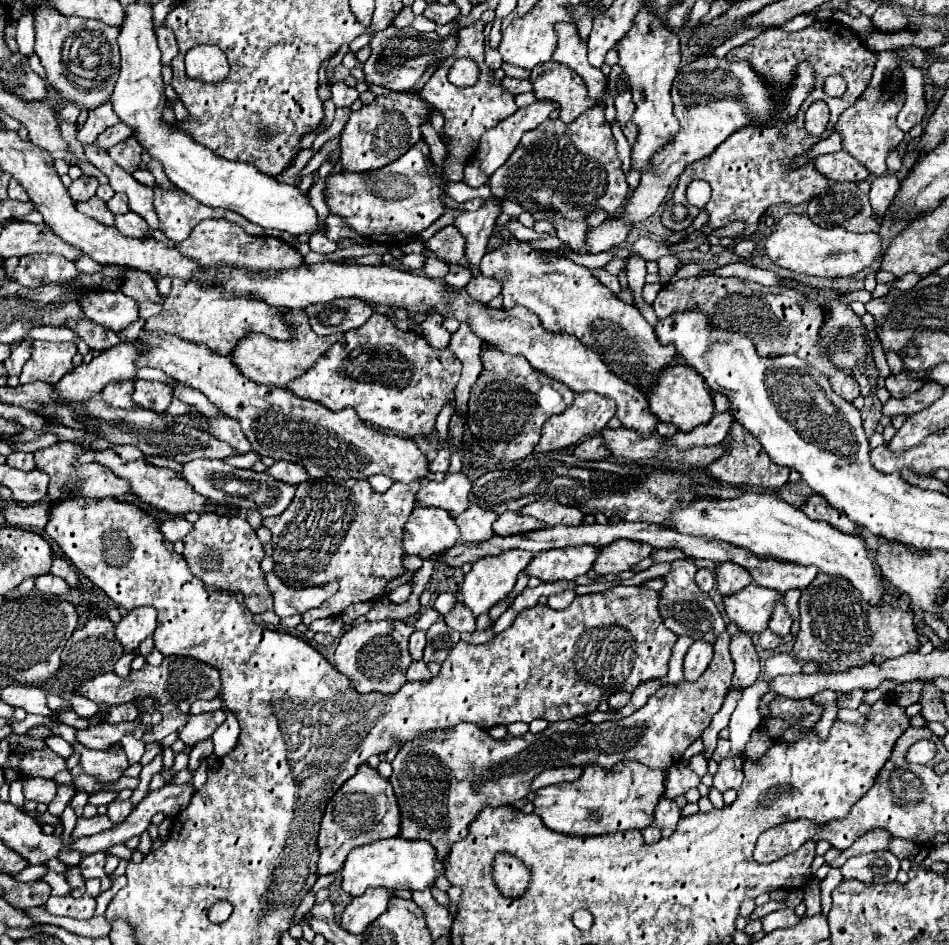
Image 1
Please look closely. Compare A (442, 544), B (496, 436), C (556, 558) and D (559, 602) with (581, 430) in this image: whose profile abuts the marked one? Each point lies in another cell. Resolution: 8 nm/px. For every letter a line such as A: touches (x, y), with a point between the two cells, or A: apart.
A: apart
B: touches (550, 417)
C: apart
D: apart

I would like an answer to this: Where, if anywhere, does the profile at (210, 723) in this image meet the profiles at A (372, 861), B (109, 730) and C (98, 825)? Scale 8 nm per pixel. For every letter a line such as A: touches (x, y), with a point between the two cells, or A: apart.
A: apart
B: apart
C: apart

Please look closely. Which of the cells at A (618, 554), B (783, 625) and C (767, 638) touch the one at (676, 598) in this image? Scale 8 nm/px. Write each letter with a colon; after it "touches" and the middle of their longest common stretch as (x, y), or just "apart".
A: apart
B: apart
C: apart

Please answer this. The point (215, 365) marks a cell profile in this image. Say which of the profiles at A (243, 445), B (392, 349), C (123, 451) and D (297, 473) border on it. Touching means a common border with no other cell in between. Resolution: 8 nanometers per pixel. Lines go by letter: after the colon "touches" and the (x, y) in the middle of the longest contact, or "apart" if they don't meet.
A: touches (241, 430)
B: touches (343, 409)
C: apart
D: touches (296, 462)

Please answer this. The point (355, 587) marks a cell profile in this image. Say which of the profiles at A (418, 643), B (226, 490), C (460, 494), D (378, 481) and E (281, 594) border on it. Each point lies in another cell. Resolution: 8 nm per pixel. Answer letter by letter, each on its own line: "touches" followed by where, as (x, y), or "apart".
A: apart
B: touches (286, 507)
C: touches (417, 490)
D: touches (377, 491)
E: touches (310, 585)

